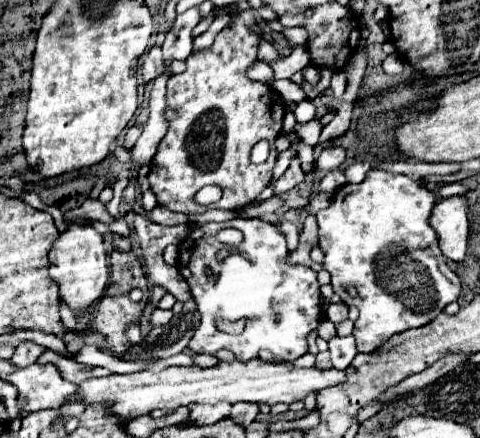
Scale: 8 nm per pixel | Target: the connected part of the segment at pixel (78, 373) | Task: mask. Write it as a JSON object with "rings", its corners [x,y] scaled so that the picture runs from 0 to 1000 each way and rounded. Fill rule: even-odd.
{"rings":[[[92,799],[92,804],[88,804],[88,813],[79,817],[79,826],[83,826],[83,831],[96,831],[96,826],[117,831],[117,836],[121,836],[121,845],[129,849],[129,858],[133,858],[133,863],[142,863],[142,868],[146,868],[146,872],[154,872],[154,877],[163,877],[163,872],[171,872],[171,868],[179,868],[179,863],[192,863],[192,858],[225,854],[225,845],[217,845],[217,840],[175,836],[175,831],[167,831],[167,826],[158,826],[158,822],[150,822],[150,817],[125,813],[125,808],[108,804],[108,799]]]}

